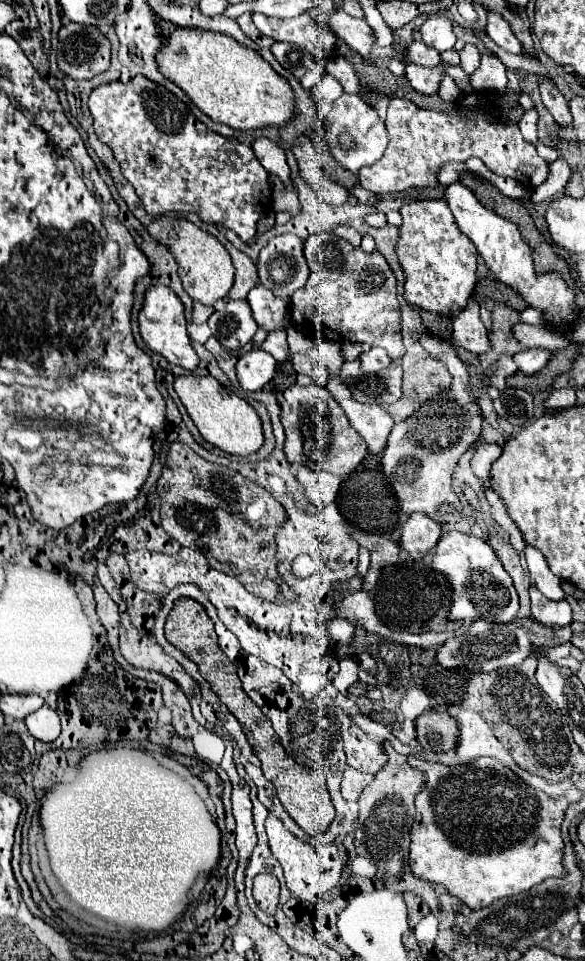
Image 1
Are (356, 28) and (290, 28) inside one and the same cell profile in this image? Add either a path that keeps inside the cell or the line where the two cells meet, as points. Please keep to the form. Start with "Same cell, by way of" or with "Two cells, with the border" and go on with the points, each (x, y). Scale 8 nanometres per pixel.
Two cells, with the border (321, 22), (324, 23), (328, 28), (330, 28), (330, 32), (333, 32), (334, 36), (338, 37), (338, 40)

